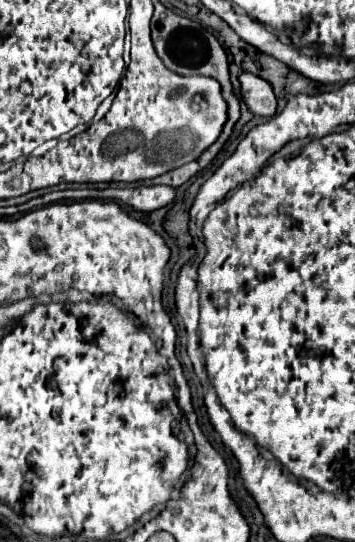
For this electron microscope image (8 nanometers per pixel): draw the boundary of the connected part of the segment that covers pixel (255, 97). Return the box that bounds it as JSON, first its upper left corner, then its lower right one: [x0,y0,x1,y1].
[239,72,277,116]

